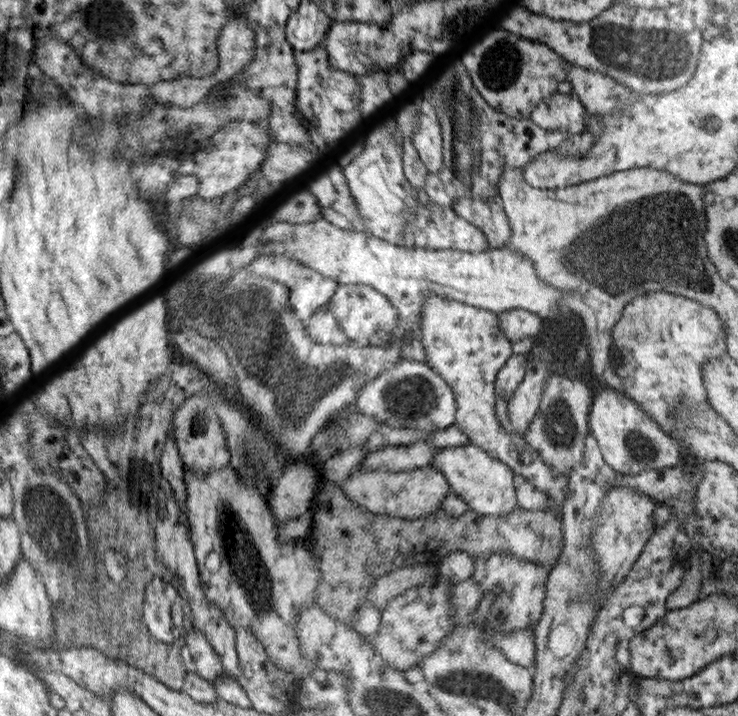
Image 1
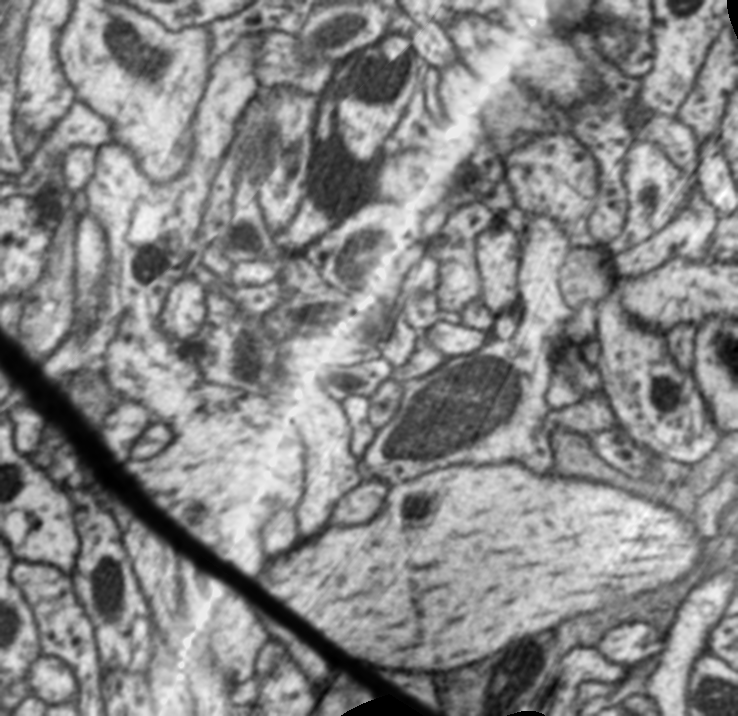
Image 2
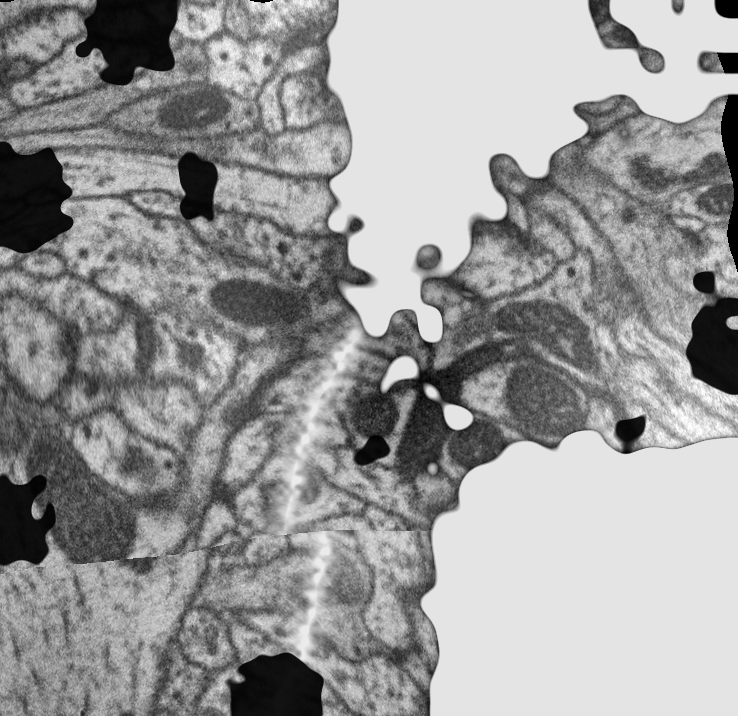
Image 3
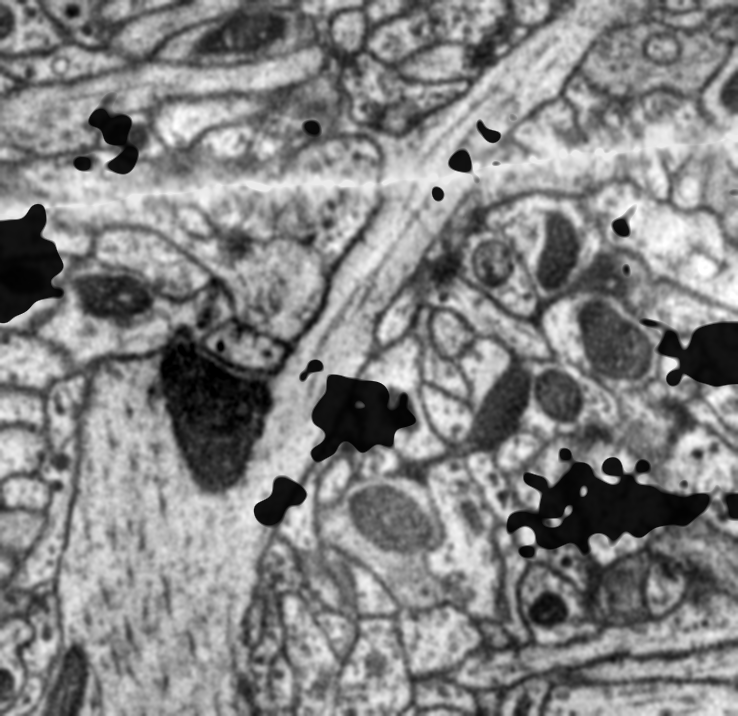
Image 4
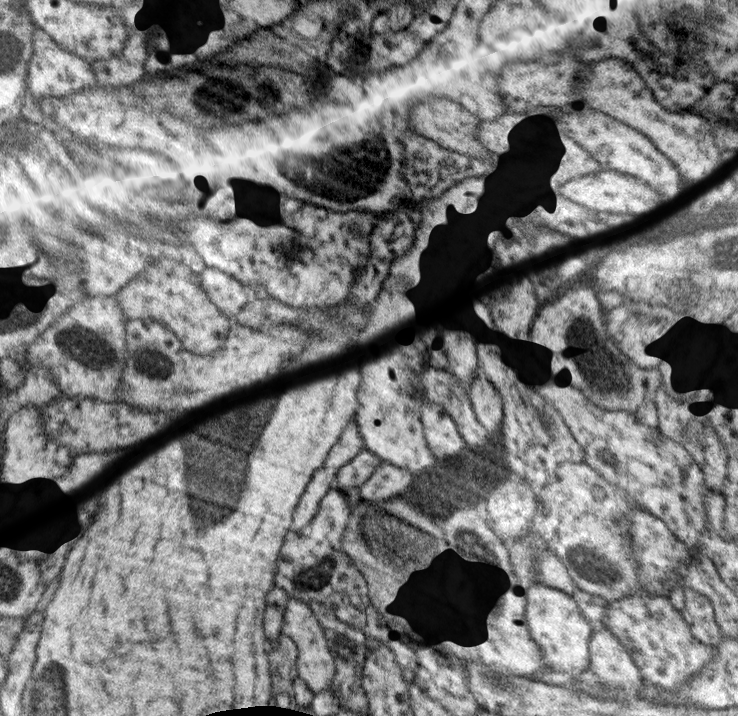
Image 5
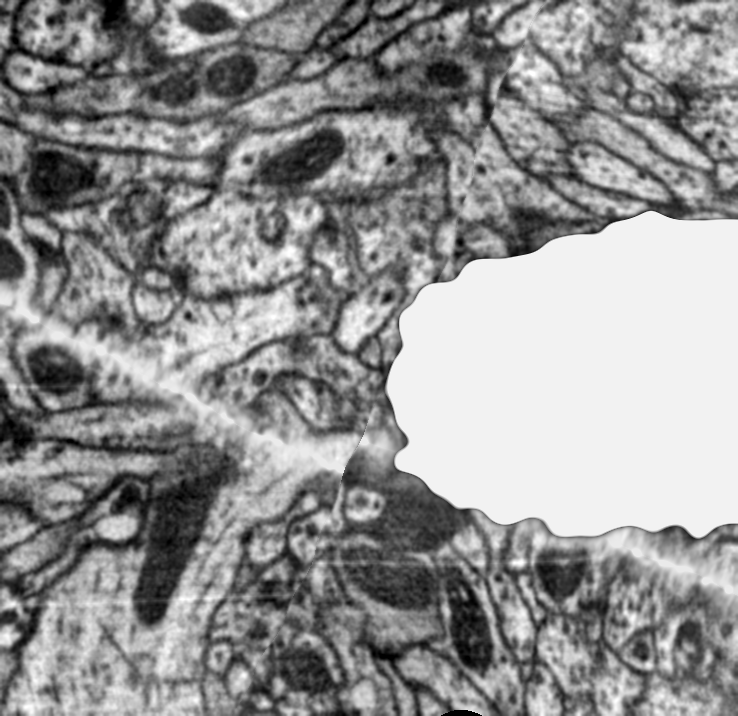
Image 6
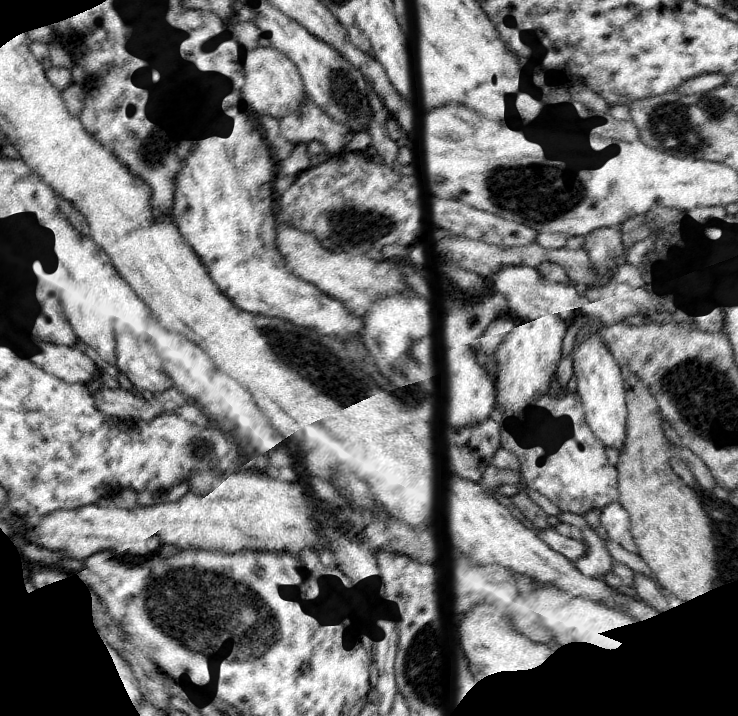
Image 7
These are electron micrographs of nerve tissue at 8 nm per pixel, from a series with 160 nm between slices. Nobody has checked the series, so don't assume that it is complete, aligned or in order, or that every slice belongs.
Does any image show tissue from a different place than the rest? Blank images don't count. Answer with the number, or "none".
7

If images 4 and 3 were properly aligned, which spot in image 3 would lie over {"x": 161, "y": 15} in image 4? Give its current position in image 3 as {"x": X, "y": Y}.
{"x": 94, "y": 91}

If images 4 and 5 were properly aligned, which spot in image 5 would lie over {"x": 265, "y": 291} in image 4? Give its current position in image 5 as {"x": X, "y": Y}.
{"x": 294, "y": 356}

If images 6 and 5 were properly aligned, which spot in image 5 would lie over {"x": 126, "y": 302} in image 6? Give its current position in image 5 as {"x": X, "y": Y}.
{"x": 191, "y": 295}

